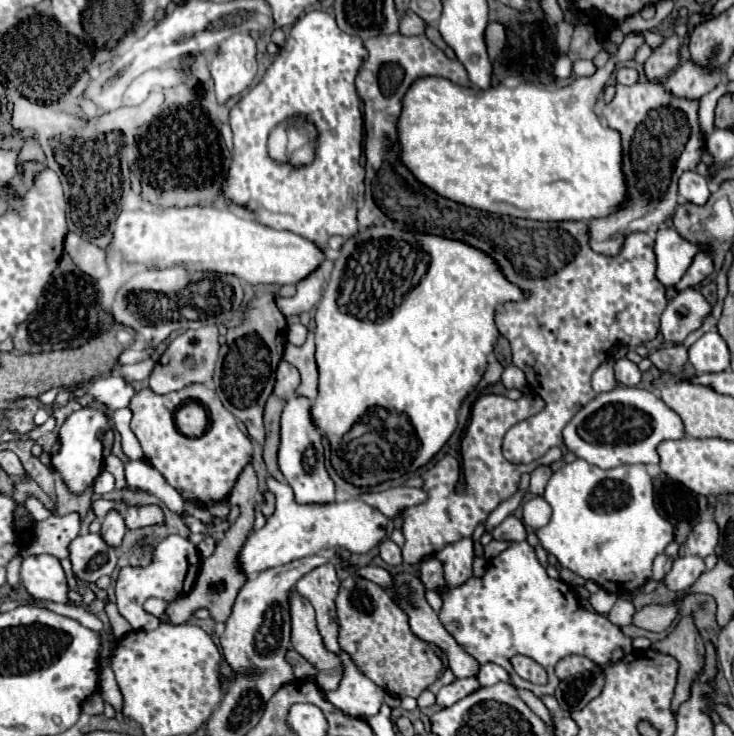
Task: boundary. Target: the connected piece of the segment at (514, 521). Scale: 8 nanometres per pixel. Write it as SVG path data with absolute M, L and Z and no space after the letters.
M507 516L495 530L493 530L493 538L495 540L525 540L527 538L527 530L523 526L523 522L515 516Z

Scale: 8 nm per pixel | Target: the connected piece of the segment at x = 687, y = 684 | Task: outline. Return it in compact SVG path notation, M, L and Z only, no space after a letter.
M681 618L681 622L677 624L677 628L665 638L653 644L655 650L669 654L673 658L677 658L679 666L679 682L675 688L675 696L671 702L671 710L673 714L677 712L677 708L689 700L691 696L691 684L697 680L697 676L703 672L705 666L705 648L703 648L703 640L693 624L691 618Z

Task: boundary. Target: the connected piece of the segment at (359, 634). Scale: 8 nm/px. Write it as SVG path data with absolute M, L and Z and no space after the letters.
M351 574L341 582L337 596L339 616L339 648L347 652L359 672L385 692L403 698L417 698L427 686L431 686L439 672L445 668L439 654L417 638L409 628L409 616L387 596L387 592L371 580Z

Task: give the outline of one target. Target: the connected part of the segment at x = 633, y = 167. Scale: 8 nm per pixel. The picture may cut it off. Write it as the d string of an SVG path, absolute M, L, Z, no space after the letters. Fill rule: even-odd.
M635 82L631 86L617 84L615 98L603 106L607 124L619 126L623 146L623 176L627 186L627 200L609 216L593 218L589 222L589 246L595 252L615 256L621 252L621 244L637 226L641 214L655 212L659 216L659 204L669 188L675 186L683 170L695 170L703 152L703 138L697 122L697 102L685 102L685 98L669 98L661 90L661 82Z

